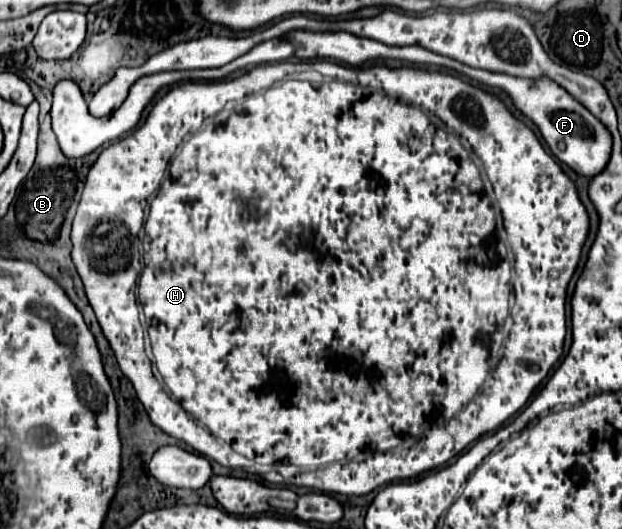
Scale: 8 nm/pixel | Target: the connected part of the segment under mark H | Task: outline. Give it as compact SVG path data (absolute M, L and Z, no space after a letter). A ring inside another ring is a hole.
M329 60L329 61L317 61L317 63L297 63L297 64L296 64L296 63L292 63L292 62L288 62L288 61L285 61L285 62L277 62L277 63L273 63L273 64L272 64L272 63L269 63L269 64L262 64L262 65L259 65L259 67L254 67L254 68L252 68L252 69L251 69L251 70L249 70L249 71L247 71L247 72L245 72L245 75L241 75L241 77L237 77L237 79L231 79L231 78L228 78L228 79L223 79L223 80L219 80L219 81L185 81L185 82L184 82L184 81L183 81L183 82L181 82L181 83L179 83L179 84L176 84L176 85L174 85L174 86L173 86L173 87L171 87L171 88L170 88L170 89L169 89L169 93L167 93L167 95L165 95L165 97L161 97L161 99L159 99L159 101L157 101L157 103L155 103L155 107L153 107L153 109L151 109L151 113L149 113L149 117L147 117L147 119L145 119L145 123L143 123L143 125L141 125L141 127L139 127L139 129L137 129L137 131L133 131L133 133L131 133L131 135L127 135L127 137L123 137L123 139L119 139L119 141L117 141L117 145L115 145L115 143L111 143L111 145L109 145L109 147L107 147L107 149L103 149L103 151L101 151L101 155L99 155L99 157L97 157L97 161L95 161L95 163L93 163L93 167L91 167L91 169L89 169L89 175L87 175L87 183L85 183L85 189L83 189L83 197L81 197L81 201L79 201L79 207L77 207L77 213L76 213L76 215L75 215L75 219L74 219L74 221L73 221L73 233L71 233L71 243L73 243L73 261L75 261L75 267L77 267L77 271L79 271L79 275L81 275L81 279L83 279L83 285L85 285L85 293L87 293L87 299L89 299L89 303L91 303L91 307L93 307L93 311L95 311L95 315L97 315L97 321L99 321L99 325L101 325L101 329L103 329L103 335L105 335L105 337L107 337L107 341L109 341L109 345L111 345L111 349L113 349L113 353L115 353L115 359L117 359L117 363L119 363L119 367L121 367L121 371L123 371L123 373L125 373L125 377L127 377L127 379L129 379L129 381L131 381L131 383L133 383L133 387L135 387L135 393L137 393L137 397L139 397L139 401L141 401L141 403L143 403L143 407L145 407L145 411L147 411L147 413L149 413L149 417L151 417L151 421L153 421L153 423L155 423L155 425L157 425L157 427L159 427L159 429L163 429L163 431L165 431L165 433L167 433L167 435L171 435L171 437L175 437L175 439L181 439L181 441L185 441L185 443L187 443L187 445L189 445L189 447L193 447L193 449L195 449L195 451L197 451L197 453L201 453L201 455L205 455L205 457L207 457L207 458L208 458L208 459L210 459L210 460L213 460L213 461L215 461L215 462L217 462L217 463L221 463L221 465L229 465L229 467L230 467L230 468L233 468L233 469L236 469L236 468L238 468L238 467L243 467L243 465L239 465L239 463L233 463L233 461L235 461L235 455L237 455L237 457L245 457L245 459L249 459L249 461L251 461L251 463L259 463L259 465L273 465L273 463L277 463L277 461L279 461L279 463L287 463L287 465L297 465L297 467L301 467L301 471L299 471L299 473L297 473L297 475L295 475L295 477L291 477L291 479L289 479L289 483L291 483L291 485L299 485L299 487L311 487L311 489L319 489L319 491L323 491L323 493L343 493L343 495L365 495L365 493L371 493L371 491L373 491L373 489L377 489L377 487L383 487L383 485L387 485L387 483L389 483L389 481L399 481L399 479L415 479L415 477L417 477L417 475L421 475L421 473L425 473L425 471L429 471L429 469L435 469L435 467L439 467L439 465L443 465L443 463L447 463L447 461L449 461L449 459L451 459L451 457L455 457L455 455L457 455L457 453L461 453L461 451L463 451L463 449L465 449L465 447L467 447L467 445L469 445L469 443L473 443L473 441L475 441L475 439L479 439L479 437L481 437L481 435L483 435L483 433L489 433L489 431L493 431L493 429L497 429L497 427L499 427L499 425L501 425L501 423L505 423L505 421L507 421L507 419L509 419L509 417L511 417L511 415L513 415L513 413L517 413L517 411L519 411L519 409L521 409L521 407L523 407L523 405L525 405L525 403L527 403L527 399L529 399L529 397L531 397L531 393L533 393L533 389L535 389L535 387L537 387L537 385L539 385L539 383L541 383L541 381L543 381L543 379L545 379L545 377L547 377L547 375L549 375L549 371L551 371L551 367L553 367L553 365L555 365L555 363L557 363L557 361L559 361L559 357L561 357L561 355L563 355L563 343L565 343L565 329L567 329L567 325L565 325L565 297L567 297L567 285L569 285L569 279L571 279L571 275L573 275L573 271L575 271L575 267L577 267L577 261L579 261L579 253L581 253L581 247L583 247L583 243L585 243L585 237L587 237L587 231L589 231L589 217L587 217L587 211L585 211L585 207L583 207L583 203L581 203L581 201L579 201L579 195L577 195L577 191L575 191L575 185L573 185L573 181L571 181L571 179L569 179L569 177L567 177L567 175L565 175L565 173L563 173L563 171L561 171L561 167L559 167L559 165L557 165L557 161L555 161L555 159L553 159L553 157L551 157L551 155L549 155L549 153L547 153L547 151L545 151L545 149L543 149L543 145L541 145L541 142L540 142L540 140L539 140L539 138L538 138L538 137L535 137L535 133L533 133L533 131L531 131L531 129L529 129L529 127L527 127L527 125L523 125L523 123L521 123L521 121L519 121L519 119L515 119L515 117L513 117L513 115L511 115L511 111L509 111L509 109L507 109L507 107L505 107L505 105L503 105L503 103L501 103L501 101L499 101L499 99L497 99L497 97L493 97L493 95L491 95L491 93L485 93L485 91L481 91L481 89L479 89L479 87L473 87L473 85L471 85L471 83L467 83L467 81L463 81L463 79L459 79L459 77L453 77L453 75L449 75L449 73L437 73L437 71L419 71L419 69L411 69L411 67L401 67L401 69L389 69L389 67L367 67L367 69L351 69L351 67L345 67L345 65L337 65L337 63L334 63L334 62L335 62L335 61L331 61L331 60ZM477 161L481 161L481 163L483 163L483 167L485 167L485 173L487 173L487 175L489 175L489 181L491 181L491 185L492 185L492 189L490 189L490 190L491 190L491 191L490 191L490 195L491 195L491 198L492 198L492 200L494 200L494 201L493 201L493 202L494 202L494 207L495 207L495 210L496 210L496 213L497 213L497 212L499 212L499 217L496 217L496 219L495 219L495 215L494 215L494 208L493 208L493 203L491 203L491 199L489 199L489 197L487 197L487 195L485 195L485 191L486 191L486 192L489 192L489 189L483 189L483 180L482 180L482 176L481 176L481 168L480 168L480 165L479 165L479 162L477 162ZM153 193L157 193L157 195L155 195L155 199L153 199L153 203L151 203L151 213L149 213L149 219L147 219L147 223L145 223L145 237L143 237L143 265L141 265L141 257L139 257L139 245L141 245L141 241L139 241L139 231L141 231L141 225L143 225L143 213L145 213L145 205L147 205L147 199L149 199L149 197L151 197L151 195L153 195ZM475 193L479 193L479 213L475 213Z

